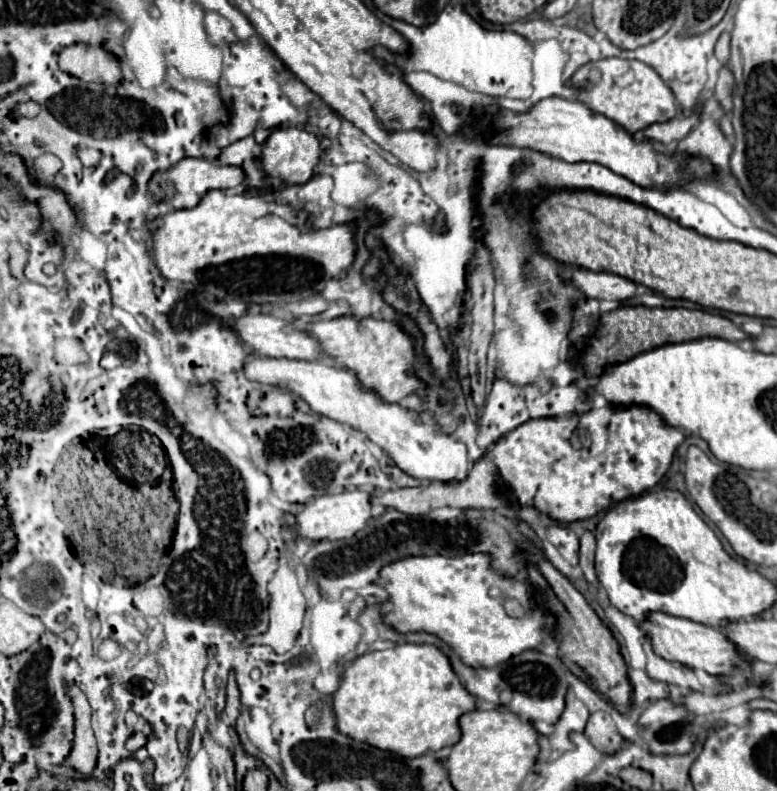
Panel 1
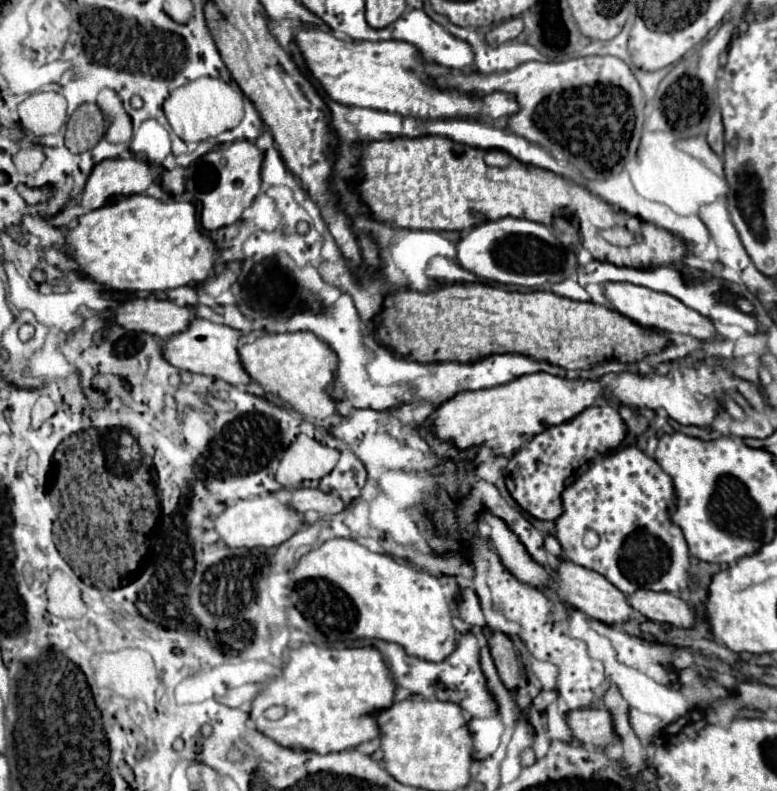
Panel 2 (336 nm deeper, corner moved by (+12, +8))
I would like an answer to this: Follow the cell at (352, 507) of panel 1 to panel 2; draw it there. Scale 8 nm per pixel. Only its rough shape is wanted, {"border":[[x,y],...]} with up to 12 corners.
{"border":[[273,495],[243,499],[215,519],[227,547],[275,547],[303,527]]}

